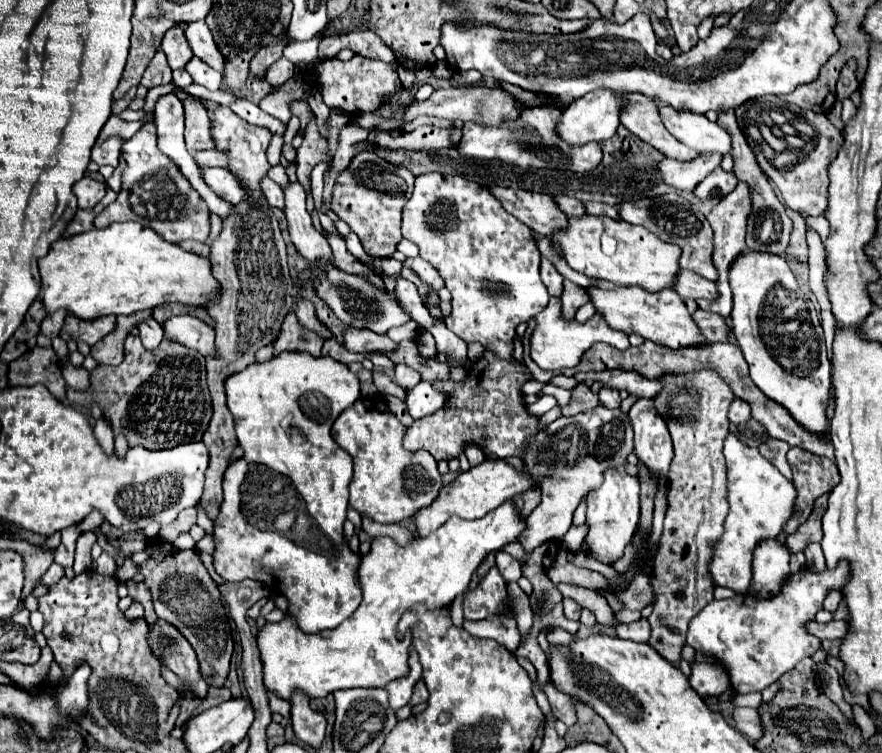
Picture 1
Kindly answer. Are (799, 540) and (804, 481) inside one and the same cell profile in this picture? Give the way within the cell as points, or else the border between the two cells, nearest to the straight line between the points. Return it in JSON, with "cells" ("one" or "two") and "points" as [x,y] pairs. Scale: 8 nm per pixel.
{"cells":"two","points":[[788,536],[793,534],[799,528],[799,525],[802,525],[809,518],[815,501],[821,495],[829,494]]}

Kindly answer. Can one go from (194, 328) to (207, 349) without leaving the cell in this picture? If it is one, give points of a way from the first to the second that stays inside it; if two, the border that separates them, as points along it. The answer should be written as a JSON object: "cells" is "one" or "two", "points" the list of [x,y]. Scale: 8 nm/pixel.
{"cells":"one","points":[[203,331]]}

